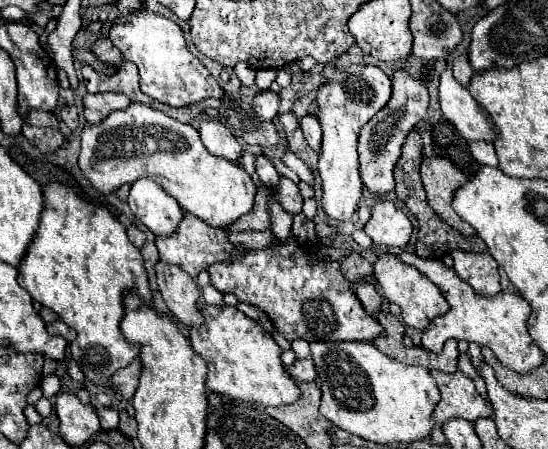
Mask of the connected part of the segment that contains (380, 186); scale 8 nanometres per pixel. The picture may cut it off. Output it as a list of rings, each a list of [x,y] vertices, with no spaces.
[[[404,68],[396,70],[392,76],[392,98],[390,102],[360,130],[358,136],[358,160],[360,160],[360,178],[364,188],[374,194],[382,196],[390,190],[394,190],[394,164],[400,158],[400,148],[408,136],[408,132],[426,116],[428,110],[428,90],[426,86],[412,78]]]

